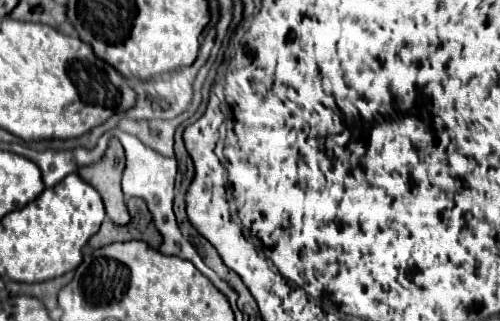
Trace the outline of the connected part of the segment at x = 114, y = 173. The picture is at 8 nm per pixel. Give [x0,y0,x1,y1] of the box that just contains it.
[78,139,130,225]

